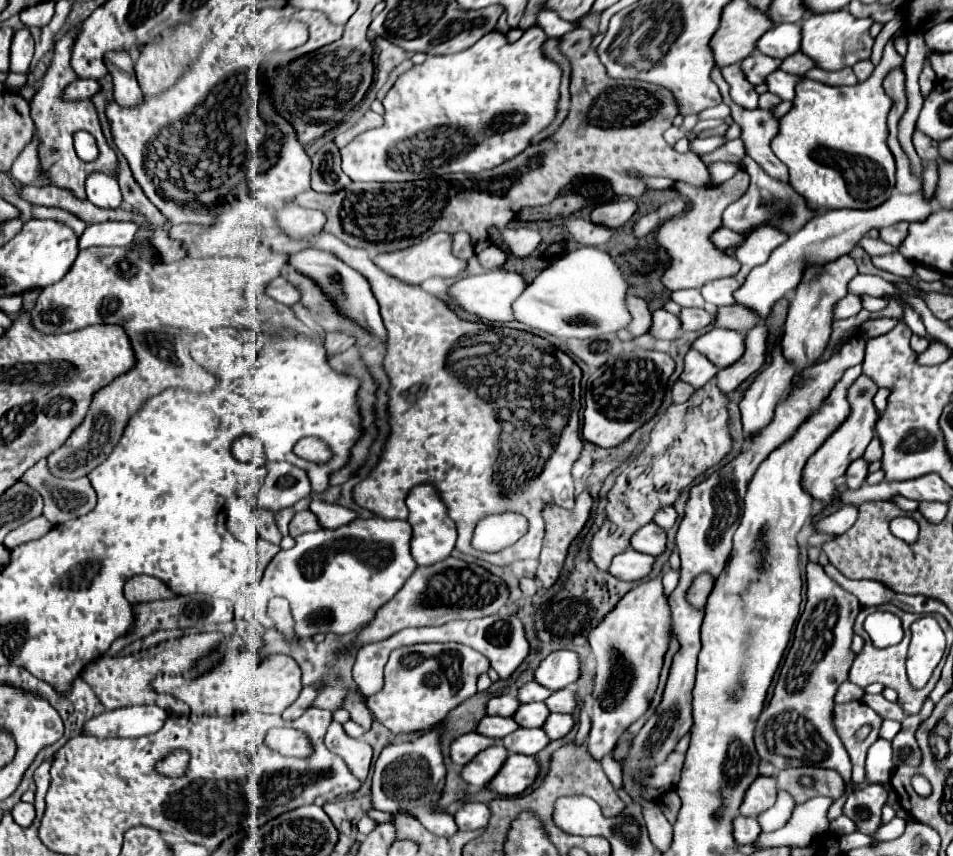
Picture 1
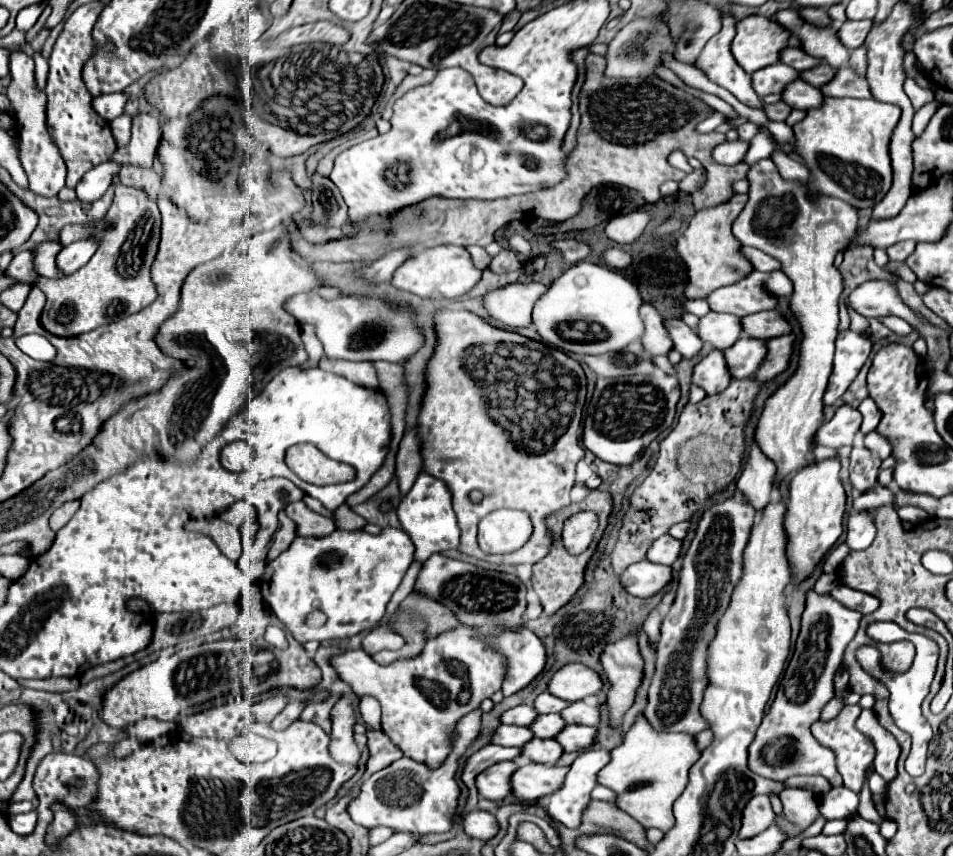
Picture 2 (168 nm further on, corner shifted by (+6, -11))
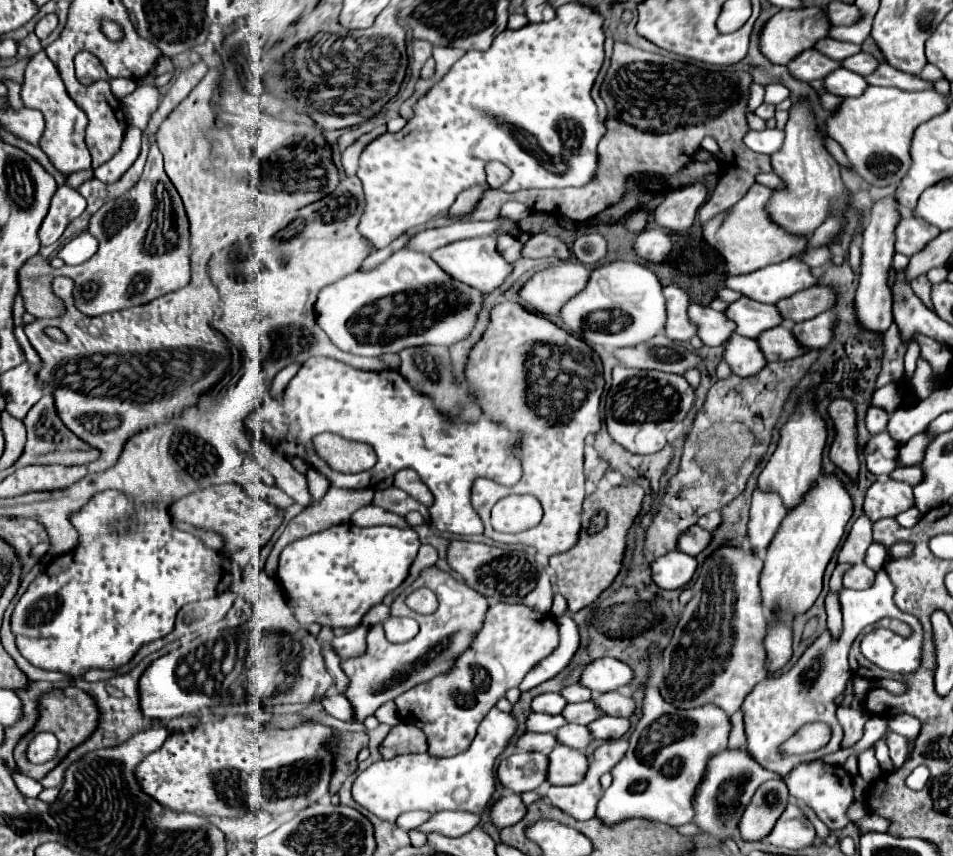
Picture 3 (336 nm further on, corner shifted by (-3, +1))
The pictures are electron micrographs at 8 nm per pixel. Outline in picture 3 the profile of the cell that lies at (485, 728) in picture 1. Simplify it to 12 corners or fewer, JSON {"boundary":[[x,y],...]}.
{"boundary":[[530,713],[526,731],[556,731],[566,723],[560,715]]}

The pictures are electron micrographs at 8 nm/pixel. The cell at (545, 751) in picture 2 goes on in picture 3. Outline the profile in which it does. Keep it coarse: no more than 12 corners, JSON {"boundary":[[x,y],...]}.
{"boundary":[[562,725],[558,743],[586,749],[590,733],[582,725]]}

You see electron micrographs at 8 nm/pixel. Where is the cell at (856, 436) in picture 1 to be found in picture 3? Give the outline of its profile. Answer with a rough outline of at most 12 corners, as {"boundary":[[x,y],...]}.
{"boundary":[[822,473],[764,555],[762,605],[808,611],[852,499]]}

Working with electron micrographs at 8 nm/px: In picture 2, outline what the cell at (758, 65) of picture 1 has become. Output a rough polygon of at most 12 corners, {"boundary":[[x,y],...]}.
{"boundary":[[775,63],[753,73],[759,97],[783,93],[799,71]]}

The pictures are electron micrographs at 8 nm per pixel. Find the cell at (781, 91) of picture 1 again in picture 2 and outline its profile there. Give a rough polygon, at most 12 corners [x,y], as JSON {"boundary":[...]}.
{"boundary":[[799,79],[789,83],[783,101],[793,109],[823,105],[825,95]]}

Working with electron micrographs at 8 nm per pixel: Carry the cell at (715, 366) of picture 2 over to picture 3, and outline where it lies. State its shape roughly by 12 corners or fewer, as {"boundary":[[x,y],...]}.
{"boundary":[[736,333],[726,341],[722,359],[738,377],[766,365],[756,341]]}

